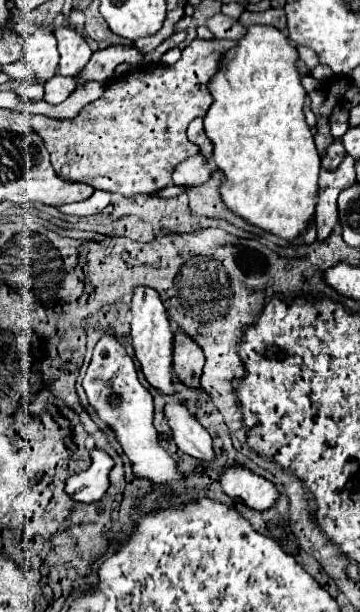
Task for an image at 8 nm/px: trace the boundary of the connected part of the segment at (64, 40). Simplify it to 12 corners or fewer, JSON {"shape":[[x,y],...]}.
{"shape":[[70,27],[58,37],[58,75],[78,77],[92,57],[88,43]]}

